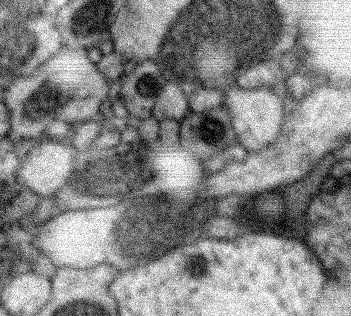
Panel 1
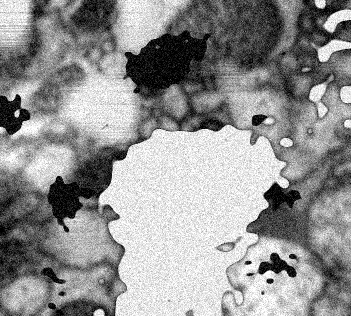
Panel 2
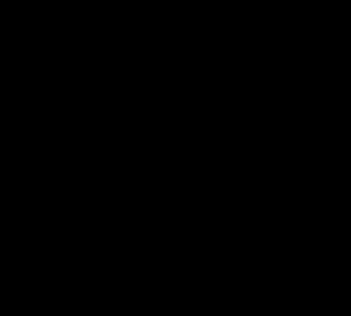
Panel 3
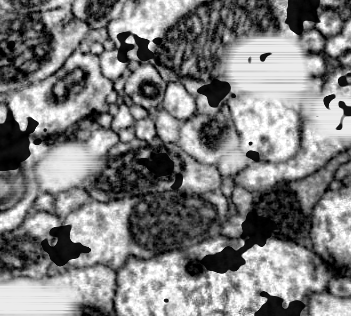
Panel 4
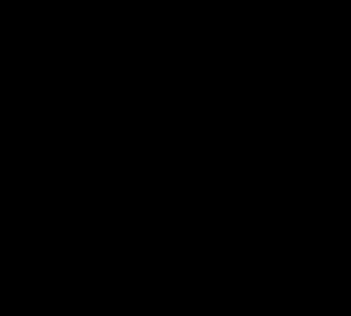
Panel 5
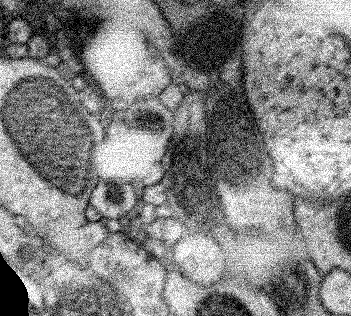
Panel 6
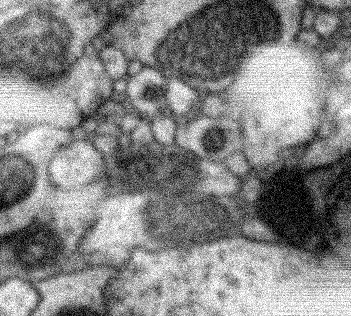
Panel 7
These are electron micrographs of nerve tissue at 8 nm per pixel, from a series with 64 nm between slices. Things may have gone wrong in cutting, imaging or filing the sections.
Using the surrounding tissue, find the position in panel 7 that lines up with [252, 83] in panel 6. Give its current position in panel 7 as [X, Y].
[237, 246]

